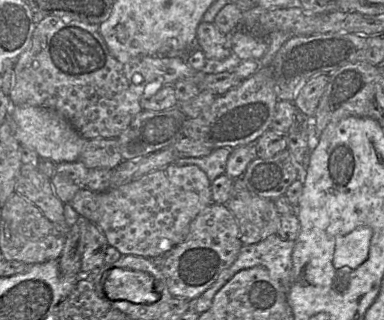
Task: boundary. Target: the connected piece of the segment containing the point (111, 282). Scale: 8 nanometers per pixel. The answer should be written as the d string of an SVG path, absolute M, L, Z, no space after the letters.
M123 268L109 270L103 283L103 292L109 300L126 300L135 304L156 301L154 278L149 273Z

